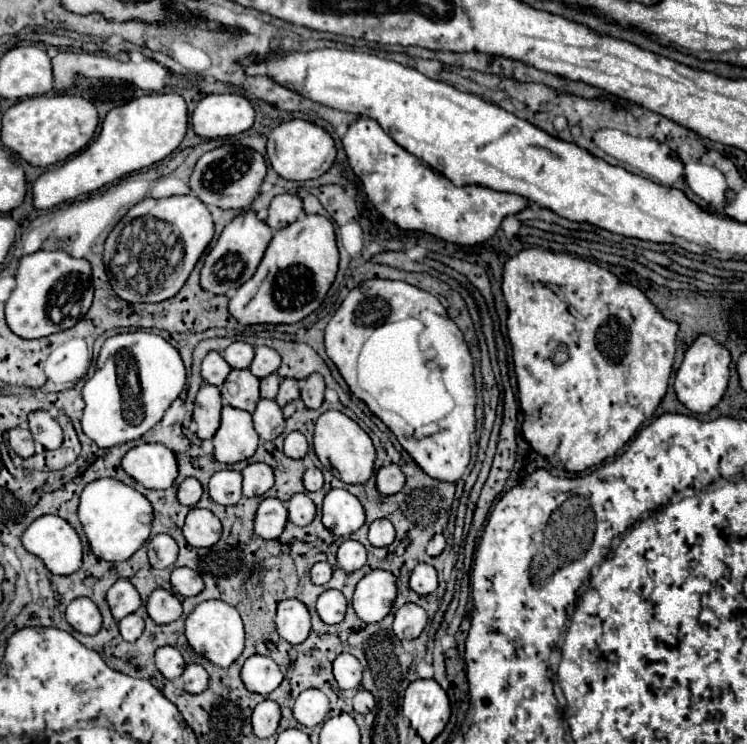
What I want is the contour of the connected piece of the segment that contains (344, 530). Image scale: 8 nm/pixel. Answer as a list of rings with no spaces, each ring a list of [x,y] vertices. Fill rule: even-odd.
[[[331,489],[323,501],[323,525],[339,537],[349,537],[365,523],[361,501],[345,489]]]

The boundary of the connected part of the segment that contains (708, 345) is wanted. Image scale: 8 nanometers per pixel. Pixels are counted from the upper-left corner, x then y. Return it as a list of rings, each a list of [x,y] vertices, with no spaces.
[[[699,335],[693,341],[693,345],[685,351],[683,363],[681,363],[677,377],[675,377],[675,383],[673,383],[679,401],[683,401],[683,405],[695,413],[711,411],[721,401],[721,397],[727,389],[729,375],[731,375],[729,367],[731,367],[729,349],[725,349],[723,345],[713,341],[709,335]]]

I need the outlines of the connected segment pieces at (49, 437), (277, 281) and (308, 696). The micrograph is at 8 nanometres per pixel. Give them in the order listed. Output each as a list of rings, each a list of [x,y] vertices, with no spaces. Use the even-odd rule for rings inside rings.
[[[35,411],[29,415],[29,429],[37,443],[45,449],[57,449],[63,443],[63,431],[59,423],[47,411]]]
[[[301,215],[295,223],[277,231],[265,251],[265,257],[249,281],[236,290],[236,295],[229,303],[231,313],[243,325],[255,323],[297,323],[309,313],[313,313],[325,299],[331,283],[335,281],[339,267],[339,251],[335,245],[333,223],[323,215]]]
[[[305,689],[297,697],[293,707],[295,719],[305,727],[323,723],[327,719],[327,713],[329,713],[329,701],[327,701],[327,695],[319,689]]]

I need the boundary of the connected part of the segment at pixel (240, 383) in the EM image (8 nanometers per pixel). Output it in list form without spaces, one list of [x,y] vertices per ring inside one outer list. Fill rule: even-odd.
[[[231,369],[221,395],[231,407],[253,413],[259,401],[259,379],[249,369]]]

